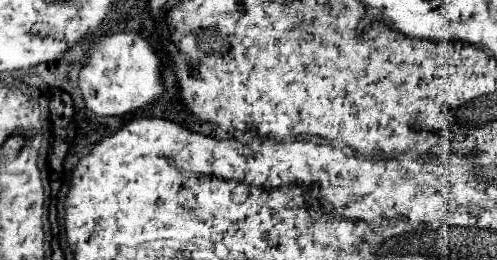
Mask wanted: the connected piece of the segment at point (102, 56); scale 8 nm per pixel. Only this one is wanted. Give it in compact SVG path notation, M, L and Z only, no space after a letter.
M121 32L101 38L81 68L77 84L85 106L97 116L123 116L143 108L163 92L159 58L153 48L135 32Z

